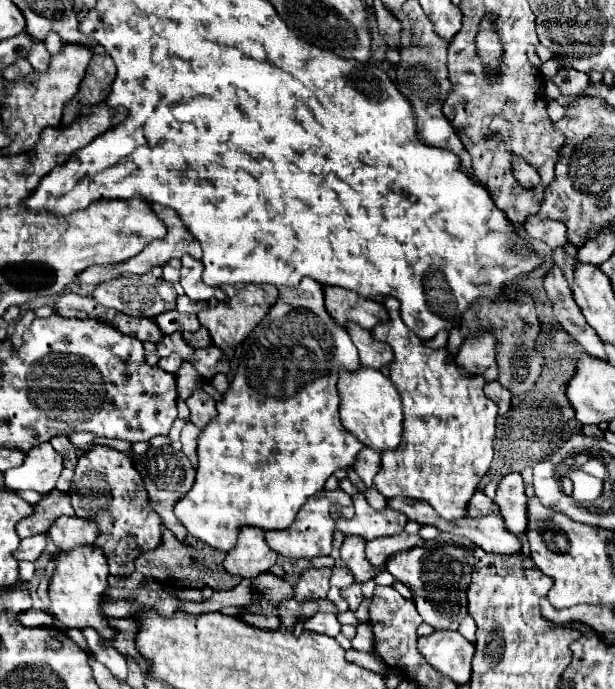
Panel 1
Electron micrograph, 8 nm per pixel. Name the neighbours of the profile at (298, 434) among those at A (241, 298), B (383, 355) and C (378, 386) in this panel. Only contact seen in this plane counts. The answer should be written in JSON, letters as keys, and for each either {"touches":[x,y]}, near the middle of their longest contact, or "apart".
{"A":{"touches":[263,317]},"B":{"touches":[354,345]},"C":{"touches":[339,407]}}

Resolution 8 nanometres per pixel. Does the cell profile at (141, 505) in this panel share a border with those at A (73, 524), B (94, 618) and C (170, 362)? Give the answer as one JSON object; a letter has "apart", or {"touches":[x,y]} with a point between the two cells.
{"A":{"touches":[93,522]},"B":{"touches":[103,556]},"C":"apart"}

